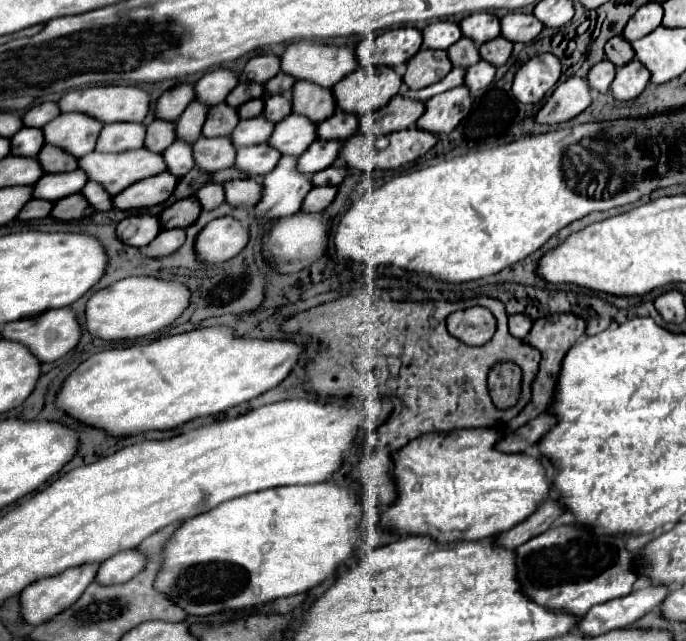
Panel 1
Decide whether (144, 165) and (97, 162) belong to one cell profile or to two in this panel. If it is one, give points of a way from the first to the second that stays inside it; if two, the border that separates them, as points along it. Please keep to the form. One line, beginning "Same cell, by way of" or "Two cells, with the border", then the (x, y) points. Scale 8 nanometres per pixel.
Same cell, by way of (121, 165)

